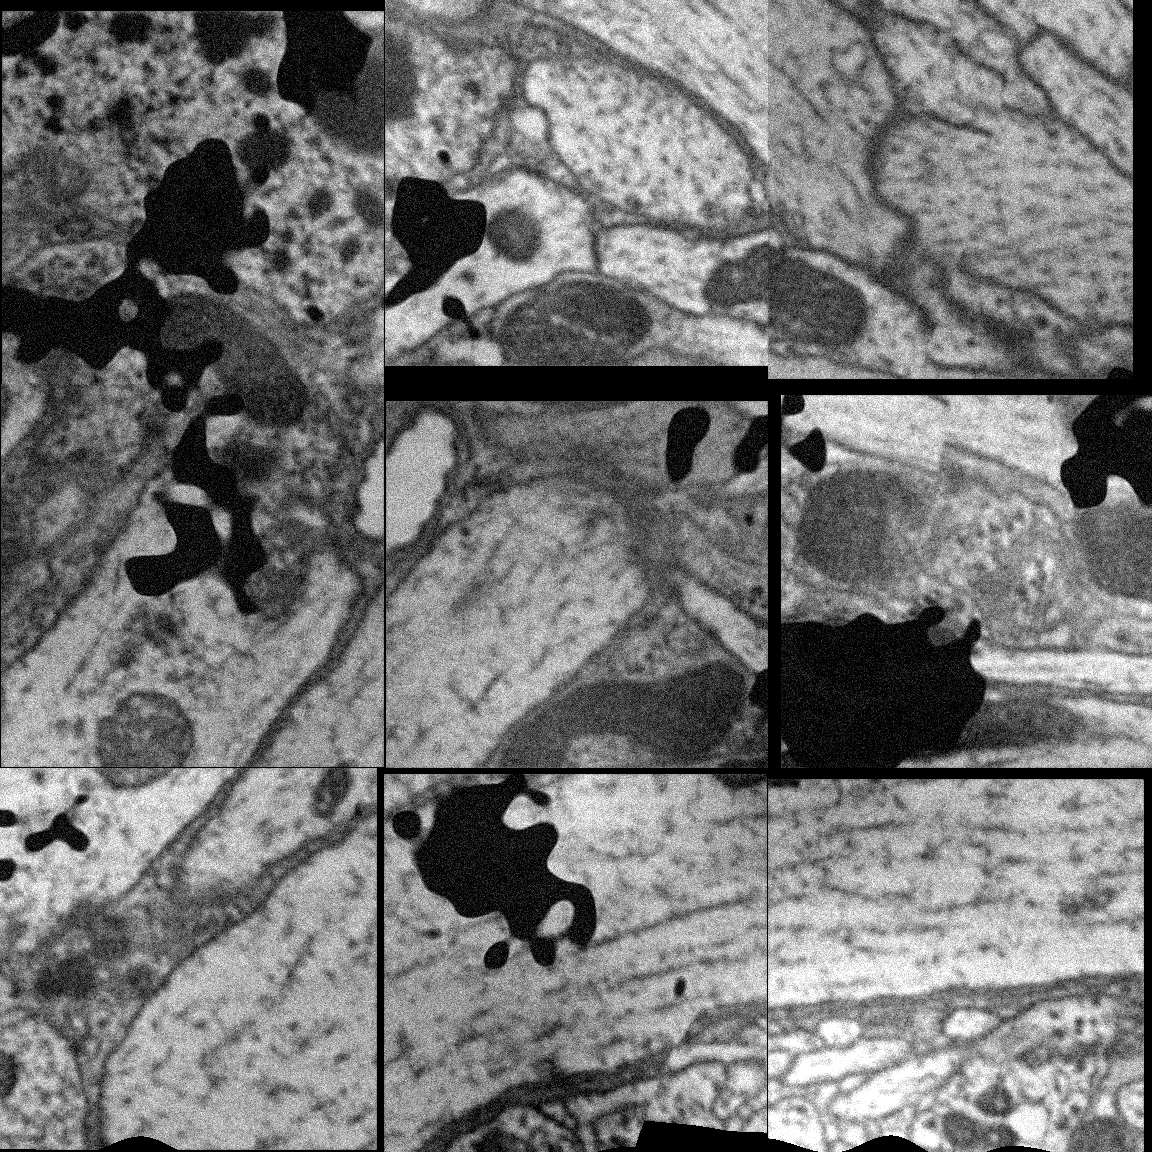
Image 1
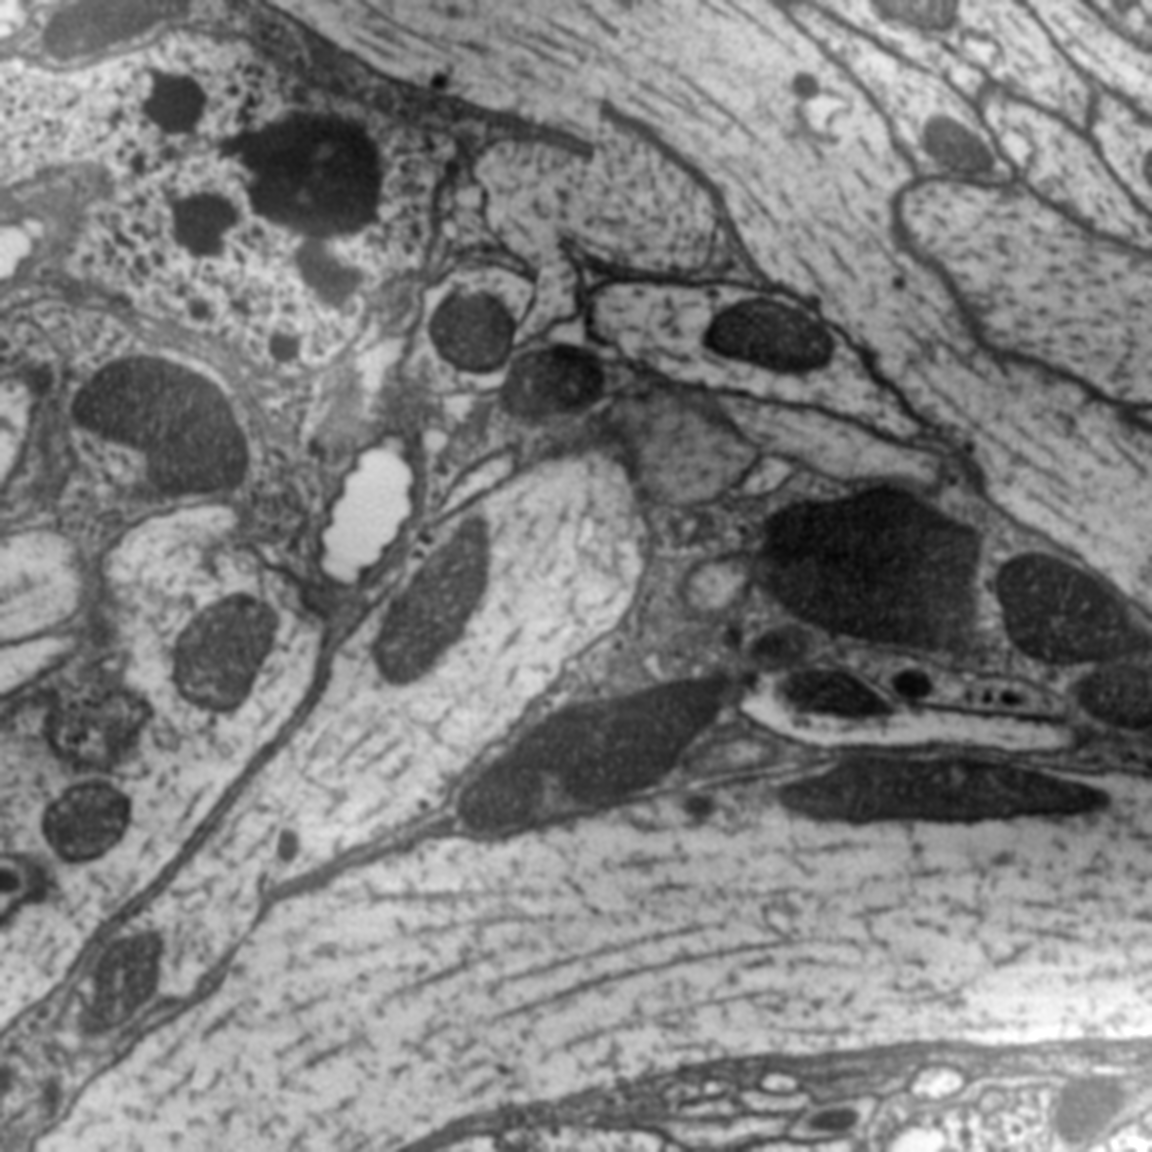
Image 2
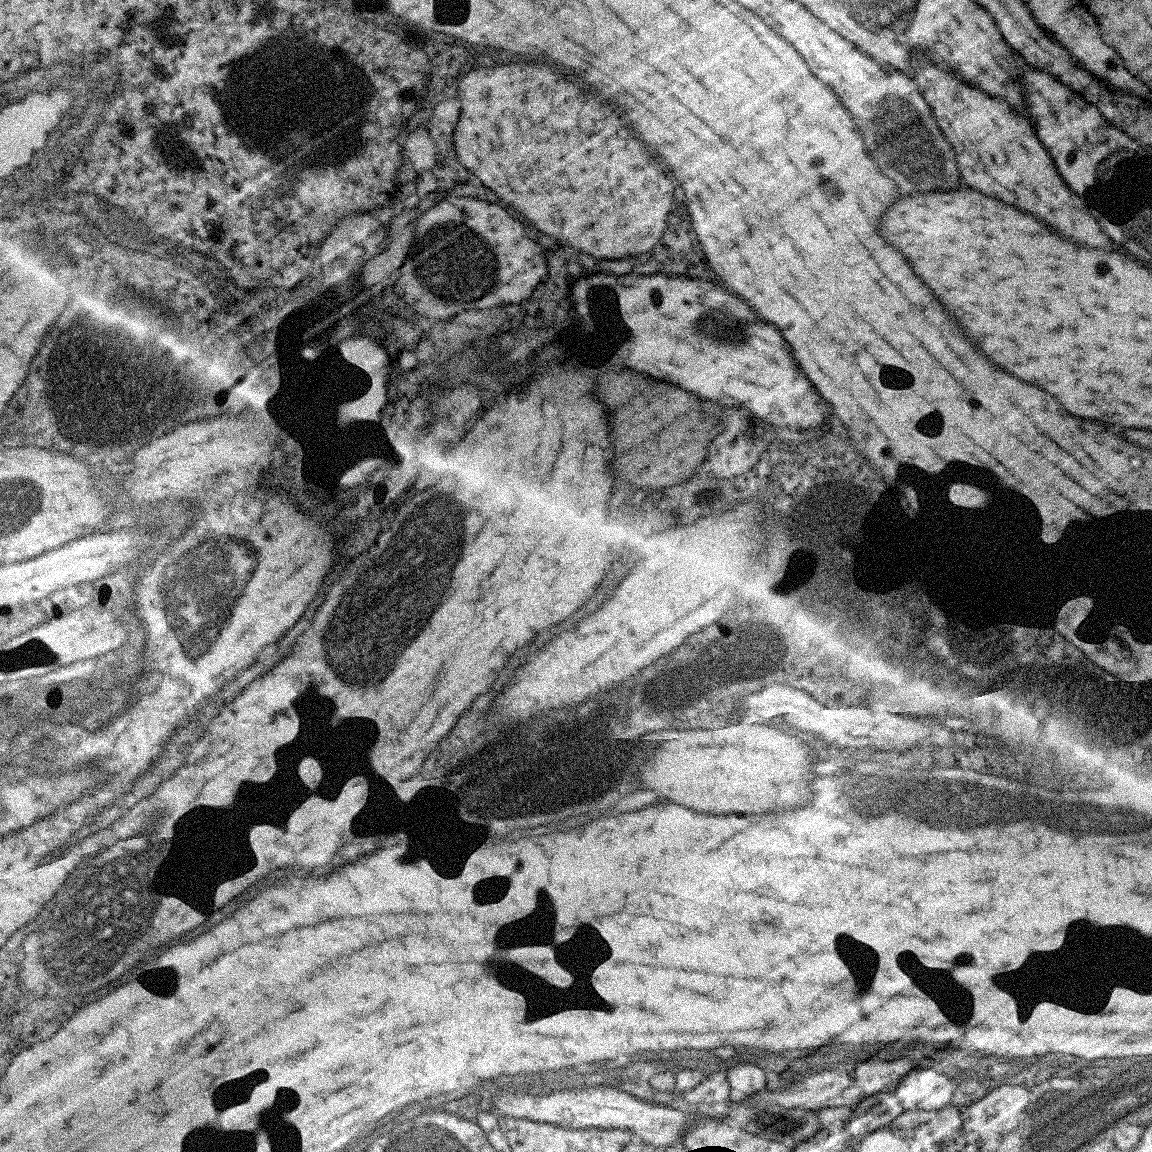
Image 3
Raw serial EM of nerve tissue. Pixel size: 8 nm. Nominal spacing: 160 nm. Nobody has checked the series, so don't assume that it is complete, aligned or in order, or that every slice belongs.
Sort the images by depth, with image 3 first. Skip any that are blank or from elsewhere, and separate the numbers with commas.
3, 2, 1

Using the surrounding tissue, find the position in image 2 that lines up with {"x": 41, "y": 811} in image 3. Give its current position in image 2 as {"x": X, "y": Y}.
{"x": 81, "y": 885}

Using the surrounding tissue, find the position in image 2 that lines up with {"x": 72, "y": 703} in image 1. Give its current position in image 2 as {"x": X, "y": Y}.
{"x": 10, "y": 779}

